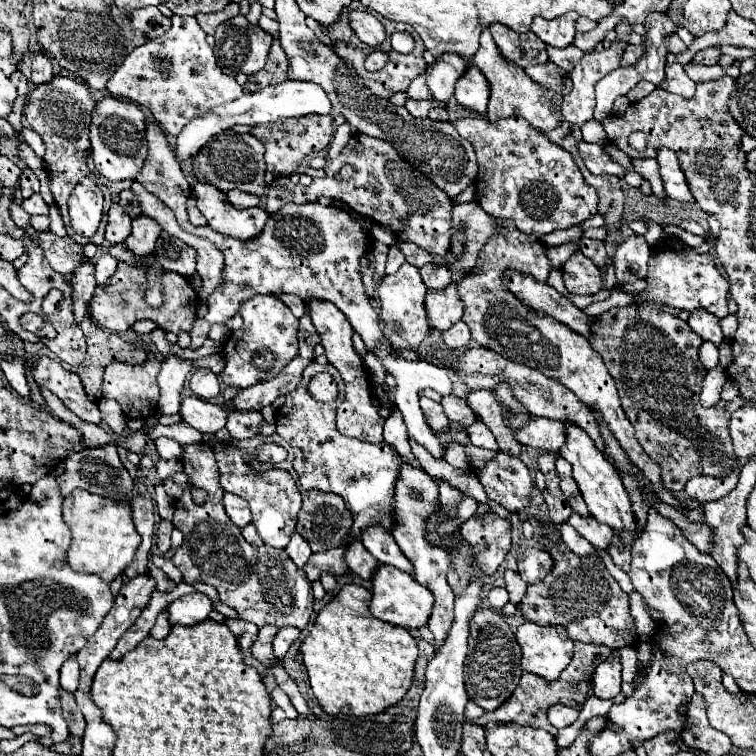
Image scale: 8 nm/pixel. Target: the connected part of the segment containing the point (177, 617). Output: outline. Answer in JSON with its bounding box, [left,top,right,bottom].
[167,594,213,626]

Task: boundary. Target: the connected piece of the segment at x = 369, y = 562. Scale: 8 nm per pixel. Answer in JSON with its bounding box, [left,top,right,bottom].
[345,540,377,580]

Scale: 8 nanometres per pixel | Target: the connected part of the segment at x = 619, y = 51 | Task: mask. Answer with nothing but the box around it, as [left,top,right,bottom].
[561,24,633,126]

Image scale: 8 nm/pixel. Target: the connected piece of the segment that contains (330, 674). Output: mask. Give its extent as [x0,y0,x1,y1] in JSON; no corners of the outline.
[301,584,417,716]

